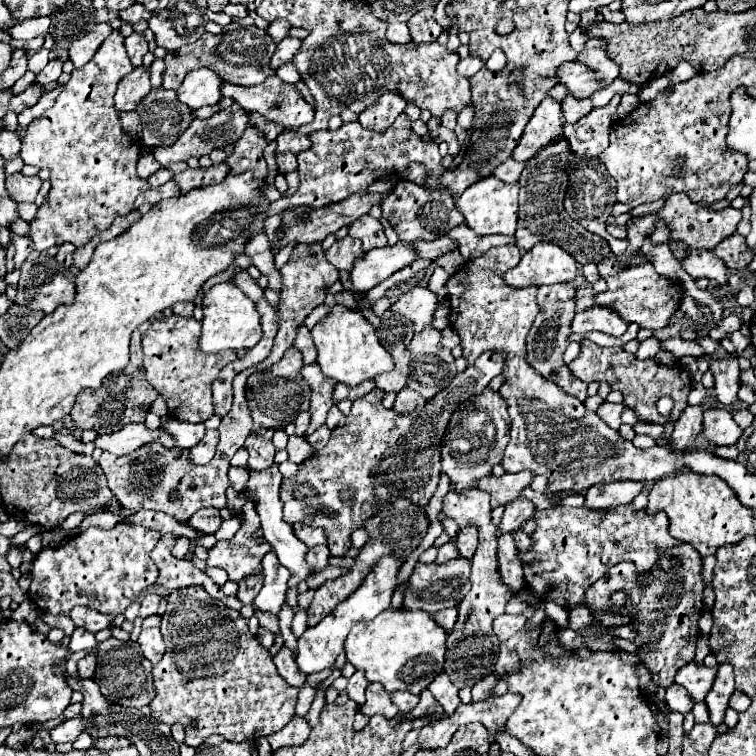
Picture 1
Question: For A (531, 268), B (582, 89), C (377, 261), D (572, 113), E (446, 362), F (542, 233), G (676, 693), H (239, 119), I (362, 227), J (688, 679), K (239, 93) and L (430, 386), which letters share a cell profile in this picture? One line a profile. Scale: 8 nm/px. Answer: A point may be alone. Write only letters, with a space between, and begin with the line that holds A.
A
B
C
D
E L
F
G
H
I
J
K

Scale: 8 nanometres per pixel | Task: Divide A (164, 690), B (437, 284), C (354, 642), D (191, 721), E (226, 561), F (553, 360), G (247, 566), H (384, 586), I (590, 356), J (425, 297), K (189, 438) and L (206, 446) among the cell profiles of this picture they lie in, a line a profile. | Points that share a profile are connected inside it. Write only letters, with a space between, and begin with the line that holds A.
A D
B
C
E G
F
H
I
J
K
L

